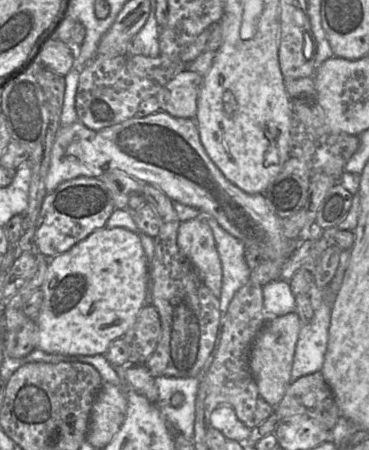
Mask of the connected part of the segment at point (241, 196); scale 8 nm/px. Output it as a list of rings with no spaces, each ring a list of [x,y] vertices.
[[[160,110],[143,118],[134,116],[97,131],[87,128],[79,121],[61,126],[52,145],[45,189],[49,193],[64,181],[80,176],[99,178],[108,171],[120,171],[141,183],[155,185],[172,201],[197,208],[203,215],[214,217],[224,230],[241,240],[245,247],[256,248],[262,261],[289,258],[289,239],[283,233],[283,219],[272,211],[262,193],[248,194],[223,175],[203,147],[194,119],[177,118]]]

